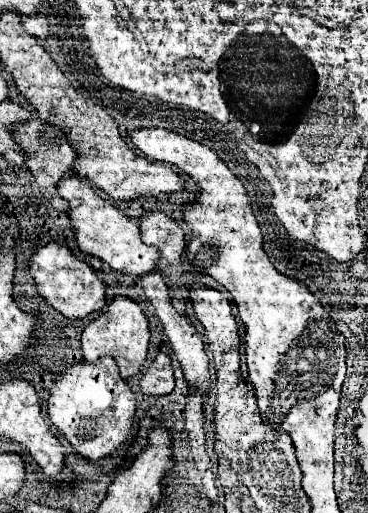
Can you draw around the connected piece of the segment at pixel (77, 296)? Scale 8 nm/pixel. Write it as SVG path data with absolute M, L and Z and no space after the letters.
M48 244L38 248L30 258L30 274L36 282L38 294L64 316L86 318L106 306L106 284L98 278L94 268L88 262L78 260L66 244Z

